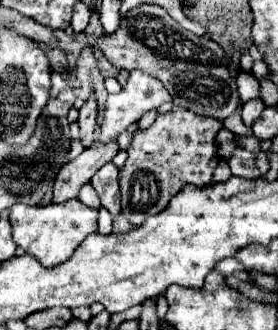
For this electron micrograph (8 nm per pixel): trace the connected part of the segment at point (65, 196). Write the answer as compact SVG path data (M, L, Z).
M116 139L108 143L96 143L90 149L82 151L74 161L66 163L60 173L56 175L54 183L54 203L70 201L78 195L80 187L90 181L90 177L106 163L112 161L112 157L120 151Z

